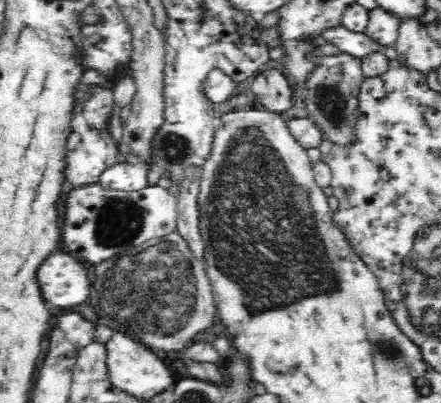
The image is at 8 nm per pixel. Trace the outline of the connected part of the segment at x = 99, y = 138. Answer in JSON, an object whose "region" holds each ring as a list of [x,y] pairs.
{"region":[[[89,128],[82,134],[74,131],[69,137],[67,146],[69,162],[68,176],[71,189],[96,184],[102,171],[121,160],[116,140],[112,138],[110,132],[98,132]]]}

